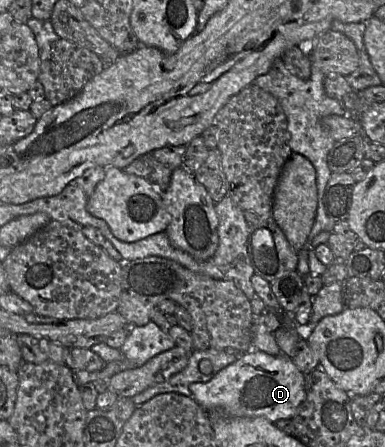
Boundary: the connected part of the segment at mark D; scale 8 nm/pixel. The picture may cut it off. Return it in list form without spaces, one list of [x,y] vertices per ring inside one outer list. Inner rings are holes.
[[[251,349],[237,357],[205,383],[192,383],[188,386],[193,399],[209,414],[220,413],[228,417],[264,417],[272,423],[281,419],[292,419],[305,400],[305,374],[292,362],[291,358],[279,354],[270,355]]]

